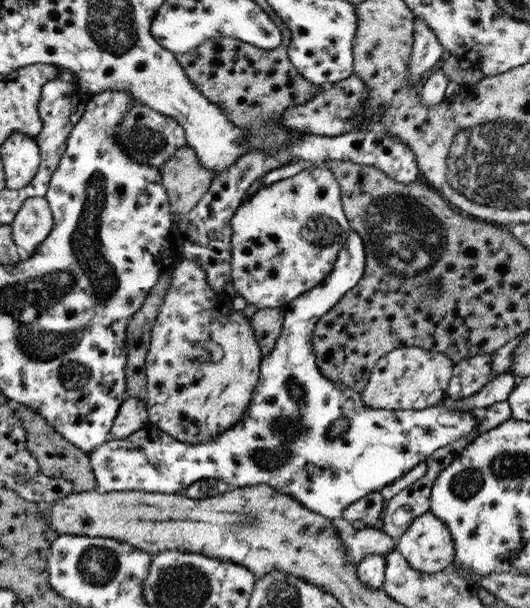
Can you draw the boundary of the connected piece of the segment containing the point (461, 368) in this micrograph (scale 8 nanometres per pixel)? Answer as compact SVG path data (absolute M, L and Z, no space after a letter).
M481 353L455 364L446 395L466 399L480 391L490 379L492 353Z

